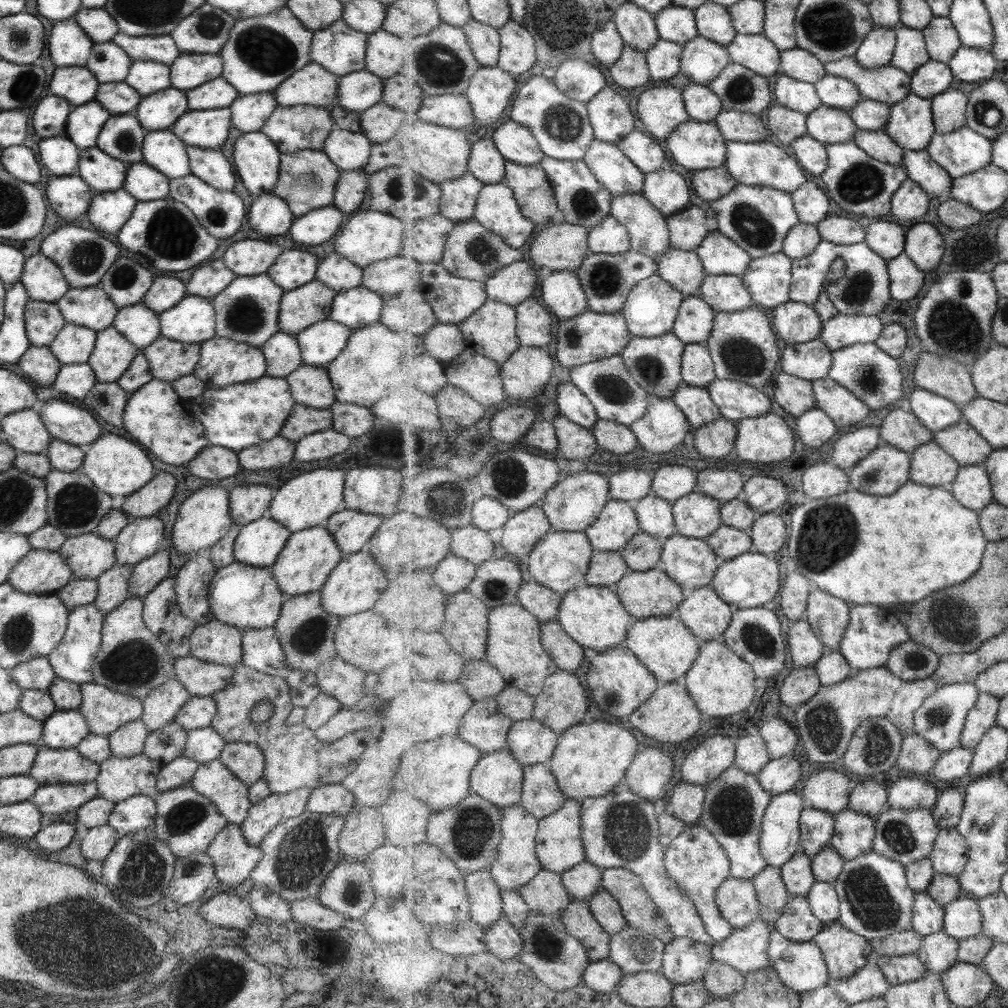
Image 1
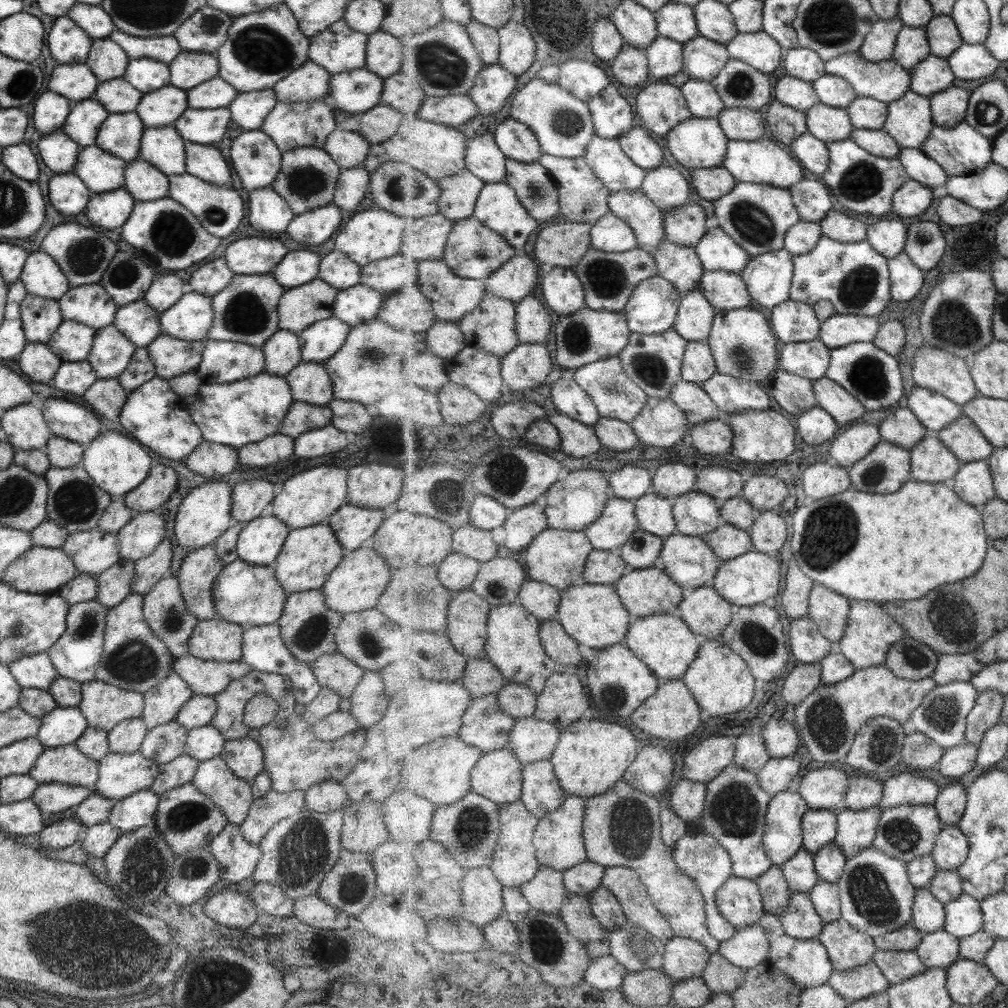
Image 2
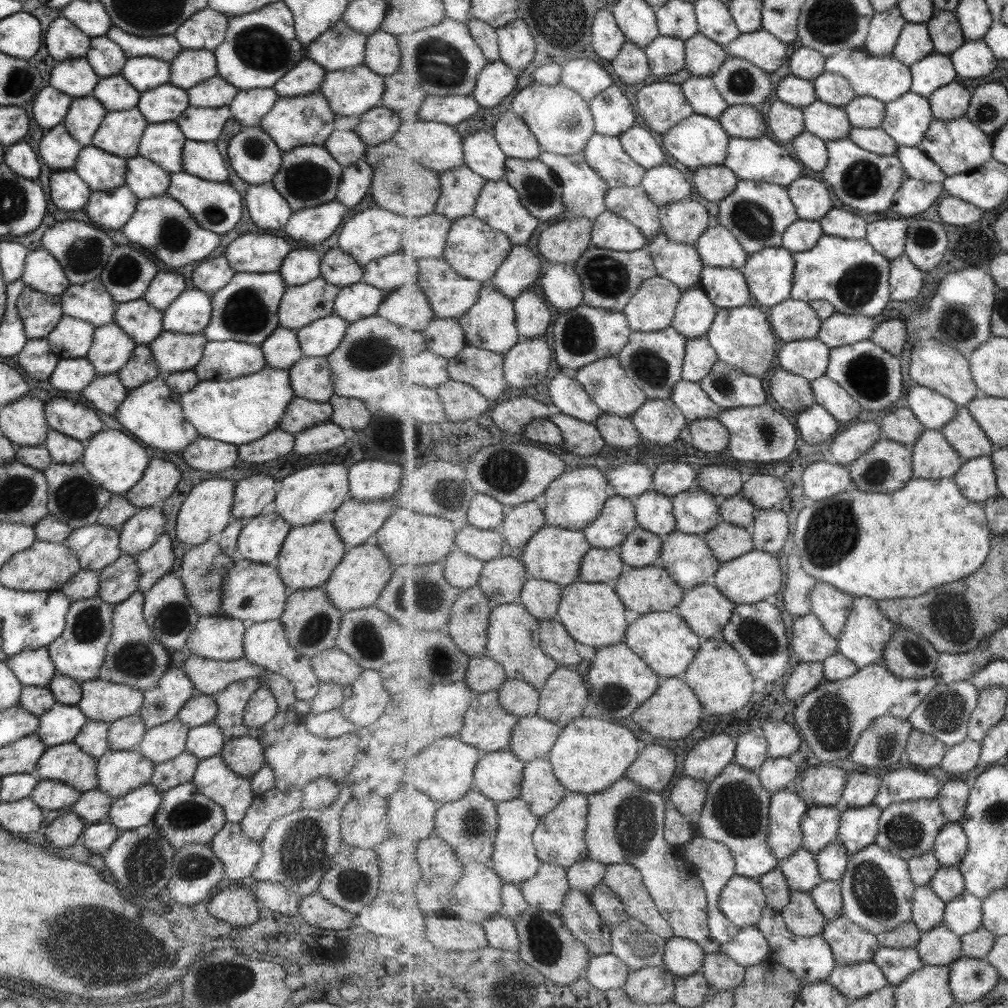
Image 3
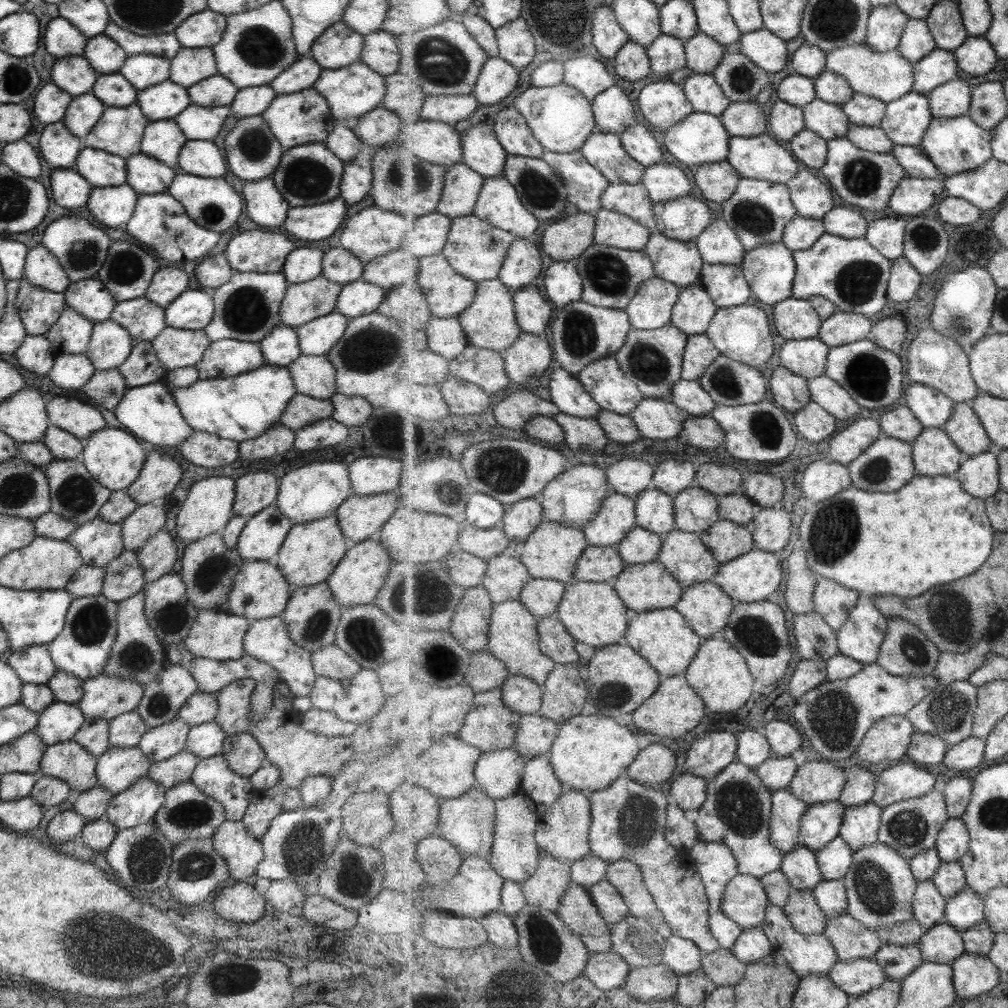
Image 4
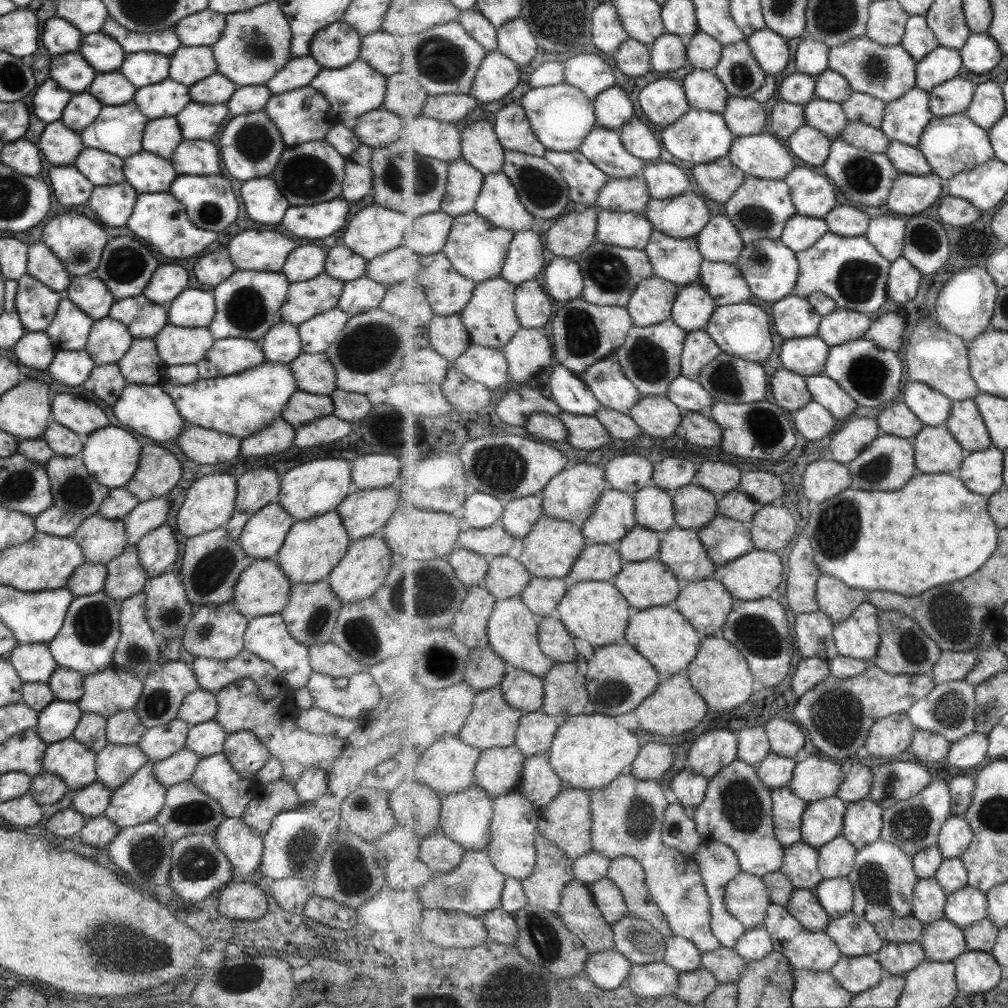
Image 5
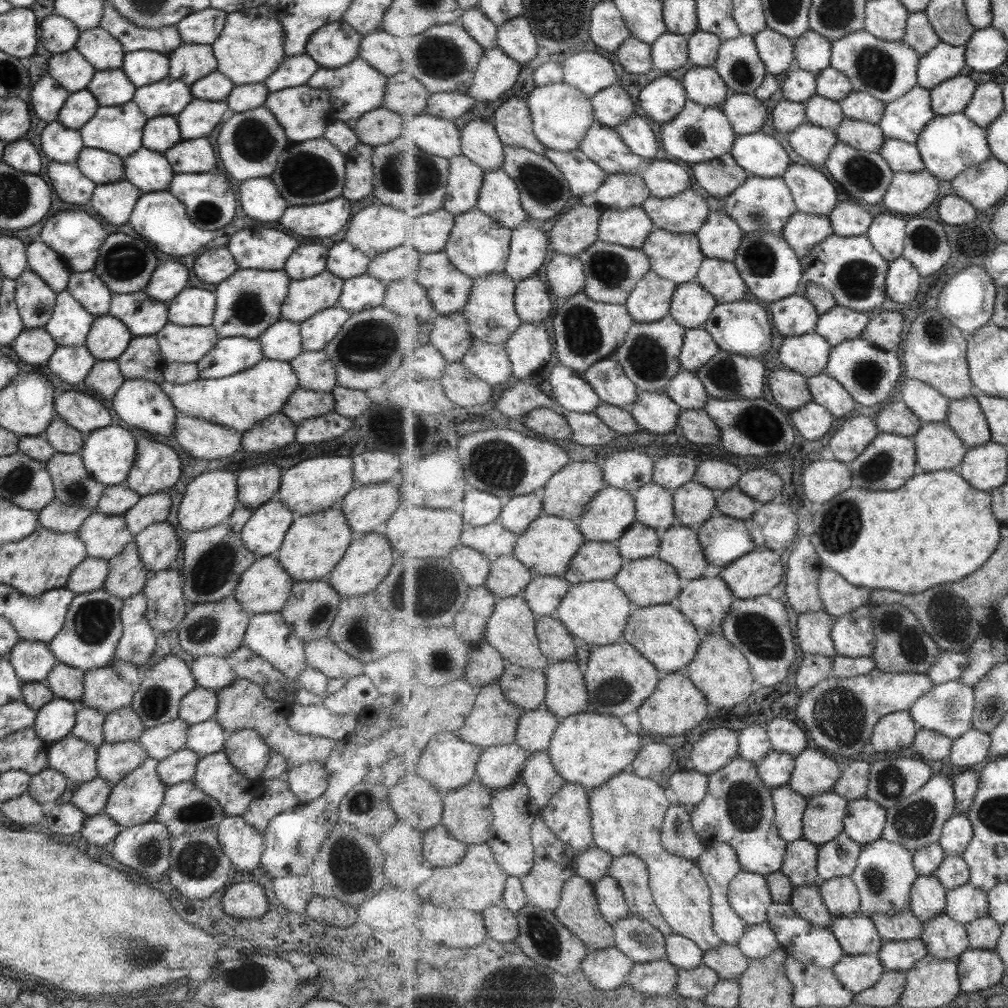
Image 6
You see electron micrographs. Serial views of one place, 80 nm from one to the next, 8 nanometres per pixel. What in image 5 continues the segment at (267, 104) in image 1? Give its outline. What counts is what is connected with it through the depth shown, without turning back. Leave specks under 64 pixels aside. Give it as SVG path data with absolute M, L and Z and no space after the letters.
M265 85L237 87L226 102L228 112L233 117L257 112L262 110L271 95L271 91Z

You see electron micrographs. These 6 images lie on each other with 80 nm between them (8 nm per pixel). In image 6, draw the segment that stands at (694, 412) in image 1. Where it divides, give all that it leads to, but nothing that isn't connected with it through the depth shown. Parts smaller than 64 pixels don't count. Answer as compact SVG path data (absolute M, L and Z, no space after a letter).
M684 368L675 378L671 379L665 392L671 399L675 400L675 403L686 410L705 409L711 398L702 379Z

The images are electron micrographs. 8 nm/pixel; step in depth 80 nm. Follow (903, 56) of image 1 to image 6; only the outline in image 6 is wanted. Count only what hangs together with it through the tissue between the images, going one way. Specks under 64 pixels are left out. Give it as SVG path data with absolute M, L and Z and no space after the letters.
M919 11L910 13L904 41L910 43L918 51L919 56L922 57L930 50L933 50L938 44L941 44L942 38L939 38L934 26L931 26L927 13Z

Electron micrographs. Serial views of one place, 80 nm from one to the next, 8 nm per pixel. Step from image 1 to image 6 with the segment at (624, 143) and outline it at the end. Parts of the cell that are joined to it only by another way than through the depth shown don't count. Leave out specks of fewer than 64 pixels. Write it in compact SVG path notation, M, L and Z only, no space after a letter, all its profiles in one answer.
M637 113L632 114L615 129L635 154L642 156L647 162L655 159L659 152L659 144L657 144L657 136L655 136L651 124L645 117L641 117Z

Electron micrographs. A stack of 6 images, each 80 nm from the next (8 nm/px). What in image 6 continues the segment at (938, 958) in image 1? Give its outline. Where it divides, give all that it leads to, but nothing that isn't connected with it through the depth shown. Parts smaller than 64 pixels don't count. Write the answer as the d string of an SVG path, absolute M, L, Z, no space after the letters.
M946 913L926 921L921 937L929 955L941 959L957 960L970 948L966 925L957 922Z

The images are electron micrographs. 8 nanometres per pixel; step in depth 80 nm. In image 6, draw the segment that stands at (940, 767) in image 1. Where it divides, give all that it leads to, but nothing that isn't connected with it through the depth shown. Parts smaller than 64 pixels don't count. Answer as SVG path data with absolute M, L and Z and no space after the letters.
M973 728L954 740L948 760L957 766L975 766L975 764L981 764L987 760L987 757L990 756L991 746L990 734Z

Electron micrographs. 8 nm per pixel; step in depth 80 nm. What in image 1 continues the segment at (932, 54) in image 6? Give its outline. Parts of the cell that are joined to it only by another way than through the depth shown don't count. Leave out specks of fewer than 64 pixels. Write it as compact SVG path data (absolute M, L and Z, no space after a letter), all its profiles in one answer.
M931 59L912 74L912 92L932 99L949 89L954 80L954 72L947 63Z

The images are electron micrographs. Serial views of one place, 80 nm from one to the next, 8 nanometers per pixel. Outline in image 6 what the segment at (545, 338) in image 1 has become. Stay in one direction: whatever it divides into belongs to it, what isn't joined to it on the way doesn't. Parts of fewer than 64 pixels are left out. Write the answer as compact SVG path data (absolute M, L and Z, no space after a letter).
M539 278L521 280L516 286L515 303L522 323L540 323L553 312L548 284Z

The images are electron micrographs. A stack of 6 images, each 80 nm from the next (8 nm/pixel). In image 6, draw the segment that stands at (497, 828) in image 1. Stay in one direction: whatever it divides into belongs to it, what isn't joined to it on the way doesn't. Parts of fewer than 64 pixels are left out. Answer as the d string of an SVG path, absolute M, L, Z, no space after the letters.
M476 779L467 786L444 792L442 824L455 838L468 845L487 843L494 822L492 791Z

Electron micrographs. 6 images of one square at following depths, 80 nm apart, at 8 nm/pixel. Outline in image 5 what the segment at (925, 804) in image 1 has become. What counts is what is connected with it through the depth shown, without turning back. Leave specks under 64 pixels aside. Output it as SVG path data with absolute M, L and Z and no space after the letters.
M893 760L872 768L874 779L868 798L883 808L890 808L897 802L917 796L934 780L924 765Z

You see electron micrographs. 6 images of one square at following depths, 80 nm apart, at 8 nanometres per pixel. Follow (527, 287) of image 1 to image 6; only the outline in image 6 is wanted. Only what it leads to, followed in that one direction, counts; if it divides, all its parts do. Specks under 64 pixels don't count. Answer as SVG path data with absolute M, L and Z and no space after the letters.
M528 218L512 233L510 258L504 271L518 284L521 280L531 278L547 260L549 238L543 232L540 223Z

